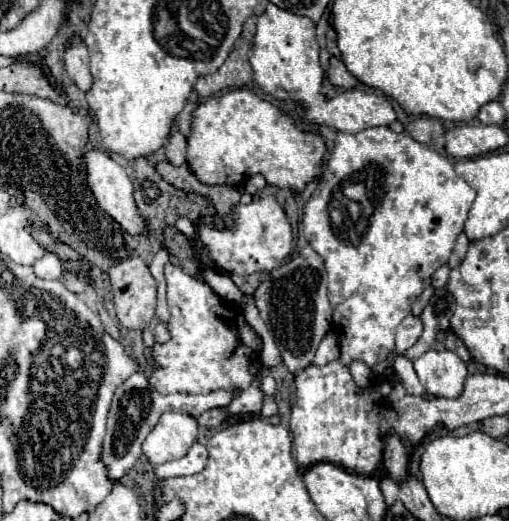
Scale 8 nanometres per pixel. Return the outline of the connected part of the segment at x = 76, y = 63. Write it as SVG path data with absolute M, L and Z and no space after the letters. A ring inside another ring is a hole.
M71 39L67 43L67 51L63 53L65 59L65 69L71 77L71 81L81 89L89 91L91 89L91 73L89 73L89 51L83 39Z

